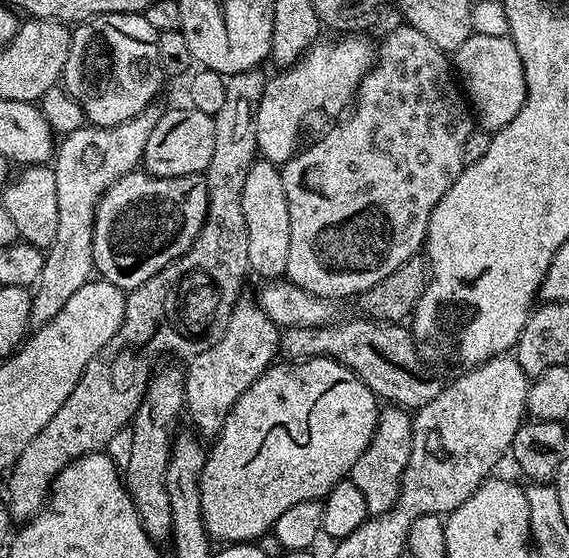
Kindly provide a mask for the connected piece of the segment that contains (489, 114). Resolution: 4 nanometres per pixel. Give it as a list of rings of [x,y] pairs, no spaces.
[[[472,33],[454,53],[454,69],[459,84],[475,110],[474,117],[481,130],[489,134],[498,132],[524,106],[524,72],[512,38],[491,37]]]

